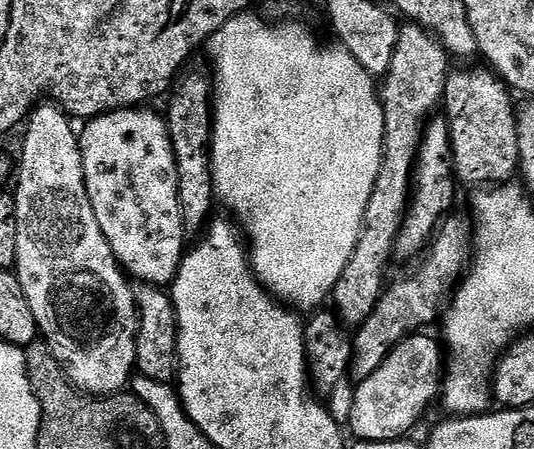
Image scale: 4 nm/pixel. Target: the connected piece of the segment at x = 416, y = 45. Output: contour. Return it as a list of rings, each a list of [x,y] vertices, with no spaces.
[[[407,22],[399,30],[396,41],[396,53],[392,53],[392,65],[388,65],[388,73],[384,77],[386,84],[381,84],[380,98],[384,109],[384,145],[382,146],[382,164],[376,177],[376,185],[372,189],[372,197],[368,197],[368,209],[364,209],[364,221],[360,229],[360,237],[356,241],[356,249],[352,249],[352,257],[348,257],[348,265],[344,265],[344,273],[340,273],[340,281],[336,281],[332,292],[332,307],[338,322],[347,329],[357,329],[372,313],[372,309],[380,301],[387,286],[386,270],[390,267],[390,259],[394,254],[394,241],[402,224],[402,216],[406,214],[410,188],[414,177],[414,162],[418,159],[418,146],[422,140],[422,131],[428,120],[439,110],[446,94],[446,77],[452,70],[452,59],[442,40],[435,37],[425,27],[417,23]]]

